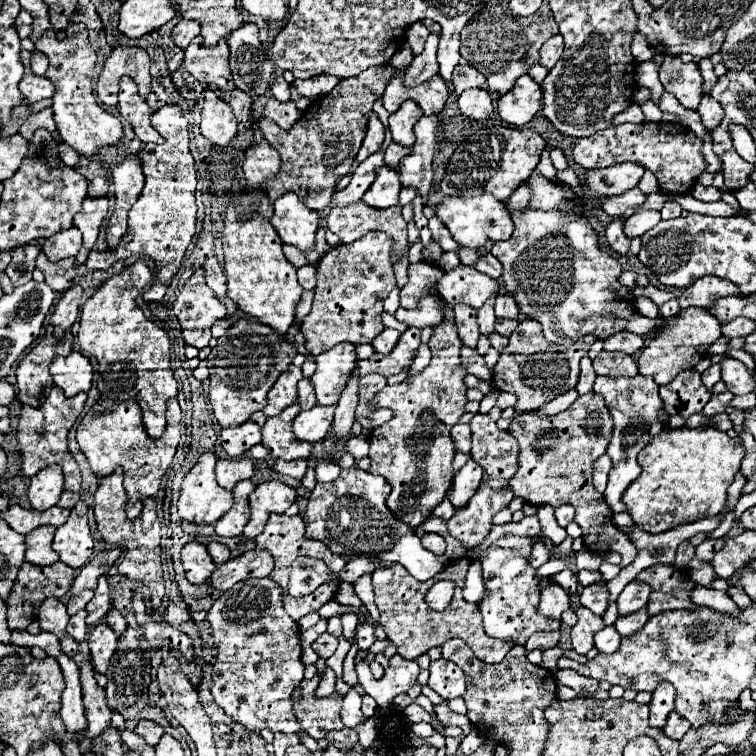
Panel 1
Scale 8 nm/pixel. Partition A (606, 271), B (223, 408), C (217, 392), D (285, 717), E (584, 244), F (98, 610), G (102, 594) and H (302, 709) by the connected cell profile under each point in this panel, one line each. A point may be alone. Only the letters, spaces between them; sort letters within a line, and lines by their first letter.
A E
B C
D
F G
H

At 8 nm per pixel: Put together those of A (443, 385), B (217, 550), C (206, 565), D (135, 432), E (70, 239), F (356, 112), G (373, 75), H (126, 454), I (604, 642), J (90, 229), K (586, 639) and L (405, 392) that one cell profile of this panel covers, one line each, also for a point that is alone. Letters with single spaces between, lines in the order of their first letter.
A L
B
C
D H
E
F G
I
J
K

